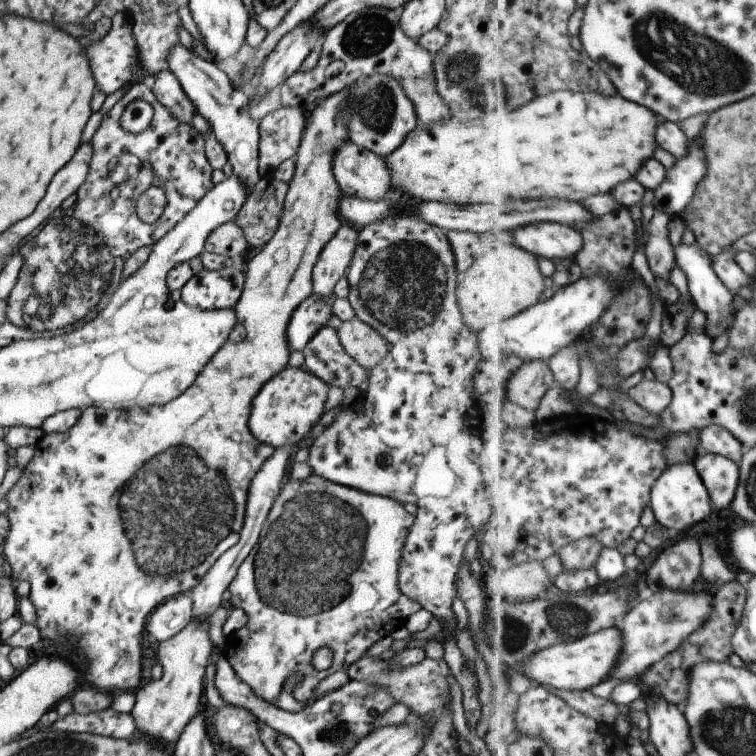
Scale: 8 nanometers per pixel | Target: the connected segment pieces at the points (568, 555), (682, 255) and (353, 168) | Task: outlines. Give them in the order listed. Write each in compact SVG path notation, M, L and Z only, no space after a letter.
M588 536L578 540L559 552L564 572L572 573L583 569L592 569L598 565L602 552L605 550L602 540Z
M699 242L694 246L681 244L678 248L678 266L686 273L689 280L689 290L695 301L696 306L706 312L708 323L705 333L716 340L719 336L726 334L730 336L738 314L736 314L736 306L734 306L734 294L730 292L730 288L722 282L722 278L718 276L718 272L714 270L714 260L712 255L703 248Z
M344 142L332 156L332 172L342 193L365 200L378 200L389 195L391 190L391 173L385 166L385 160L380 164L380 158L370 150L360 148L356 144Z

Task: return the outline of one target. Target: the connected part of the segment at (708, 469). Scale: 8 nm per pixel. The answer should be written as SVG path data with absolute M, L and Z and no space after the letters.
M705 451L694 464L709 488L714 505L724 510L733 507L741 480L741 464L726 456Z

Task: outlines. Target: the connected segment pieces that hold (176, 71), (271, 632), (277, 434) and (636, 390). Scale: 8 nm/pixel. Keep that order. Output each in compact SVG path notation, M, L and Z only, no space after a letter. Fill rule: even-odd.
M181 44L174 46L168 52L166 62L198 114L210 124L212 134L226 152L227 160L234 167L234 173L243 178L250 194L261 177L259 176L259 122L251 117L251 103L248 96L232 86L229 77L214 61L204 60Z
M317 474L308 475L305 480L286 480L286 484L282 486L281 492L270 508L270 513L266 516L263 530L260 532L256 545L250 550L246 560L242 562L236 577L227 589L232 595L230 602L232 602L233 608L241 608L248 615L248 623L240 630L236 630L226 641L226 652L224 653L238 679L246 682L260 700L272 704L272 702L276 702L276 698L282 693L286 679L293 675L293 672L299 671L303 673L303 679L292 690L291 694L298 702L307 704L311 702L314 690L318 688L318 684L324 678L328 678L334 672L347 671L348 667L366 655L366 652L373 644L391 635L397 628L406 626L410 616L422 609L422 606L416 600L411 600L408 596L404 596L400 592L400 588L398 588L398 564L400 564L401 551L411 525L413 525L412 514L404 512L402 505L390 500L388 497L373 496L372 493L358 492L357 489L333 484L332 481L322 479ZM324 646L330 648L334 660L332 660L330 669L322 672L312 666L312 656L316 654L316 650L320 650Z
M287 366L266 382L254 396L250 418L248 418L248 428L252 436L274 448L288 445L296 449L305 433L326 412L324 408L329 387L329 383L324 383L322 379L310 372L306 373L301 368Z
M645 378L629 390L630 396L648 412L661 416L672 404L674 394L669 384Z

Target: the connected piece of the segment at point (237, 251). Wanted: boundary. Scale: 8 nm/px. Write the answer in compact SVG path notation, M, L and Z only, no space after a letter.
M234 220L220 226L208 236L204 252L232 259L233 256L241 255L248 248L250 247Z

